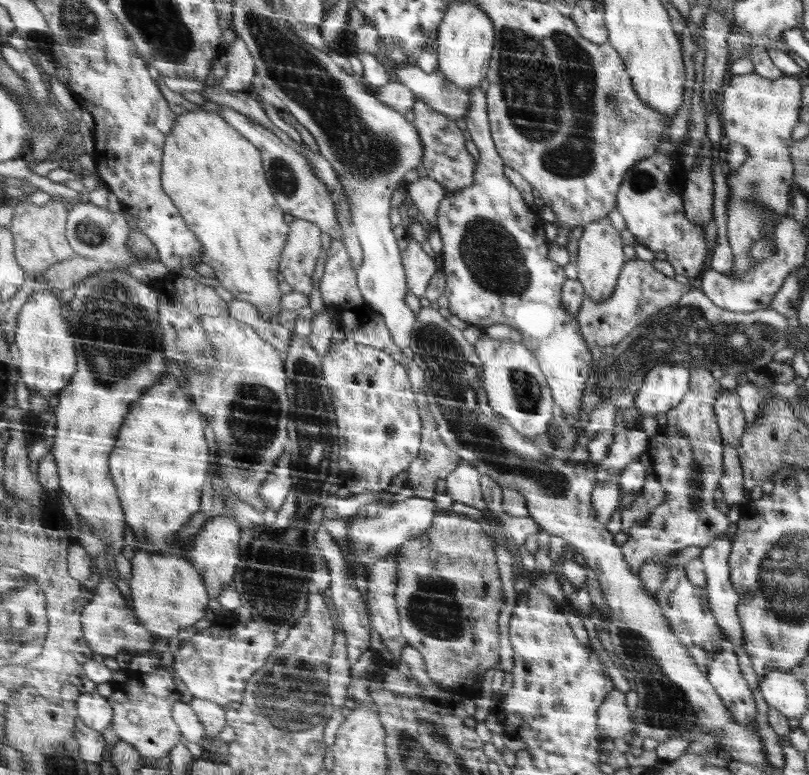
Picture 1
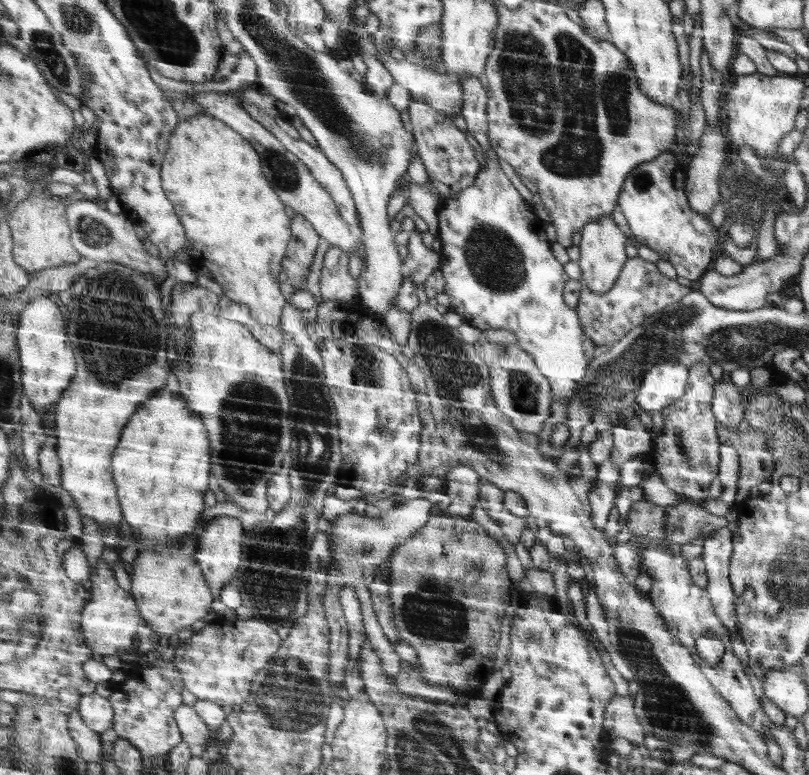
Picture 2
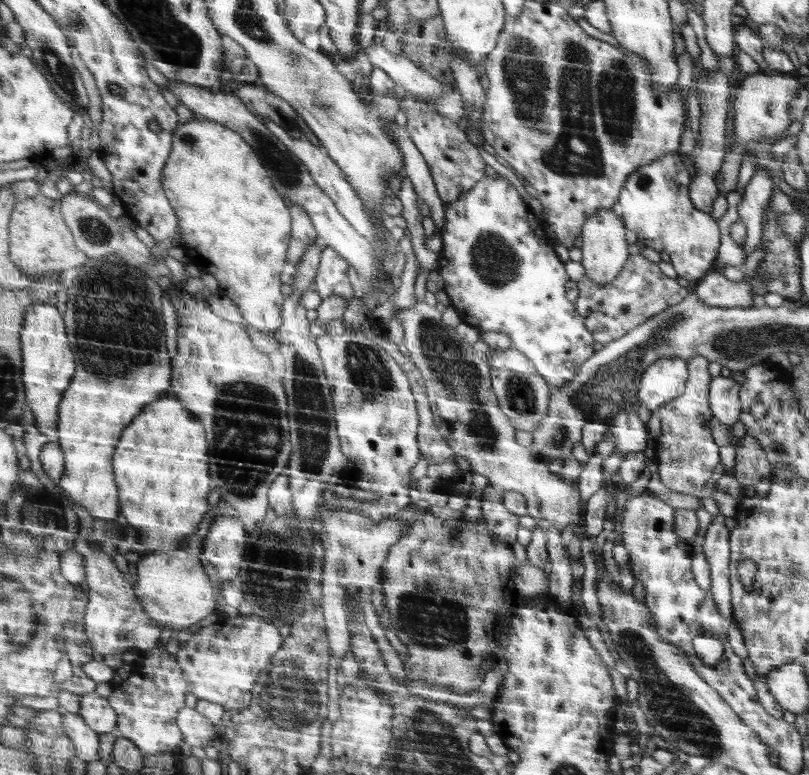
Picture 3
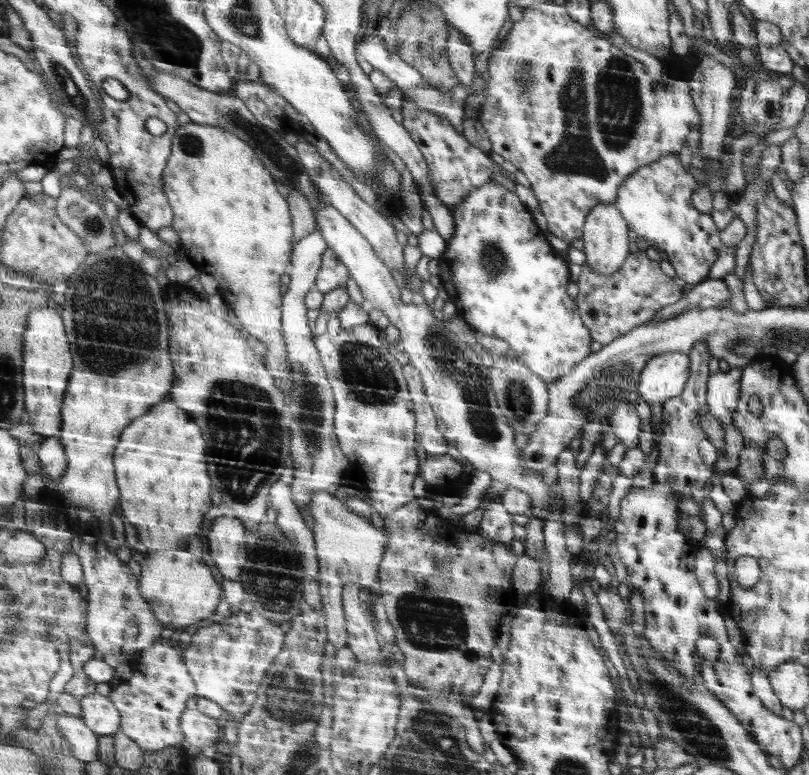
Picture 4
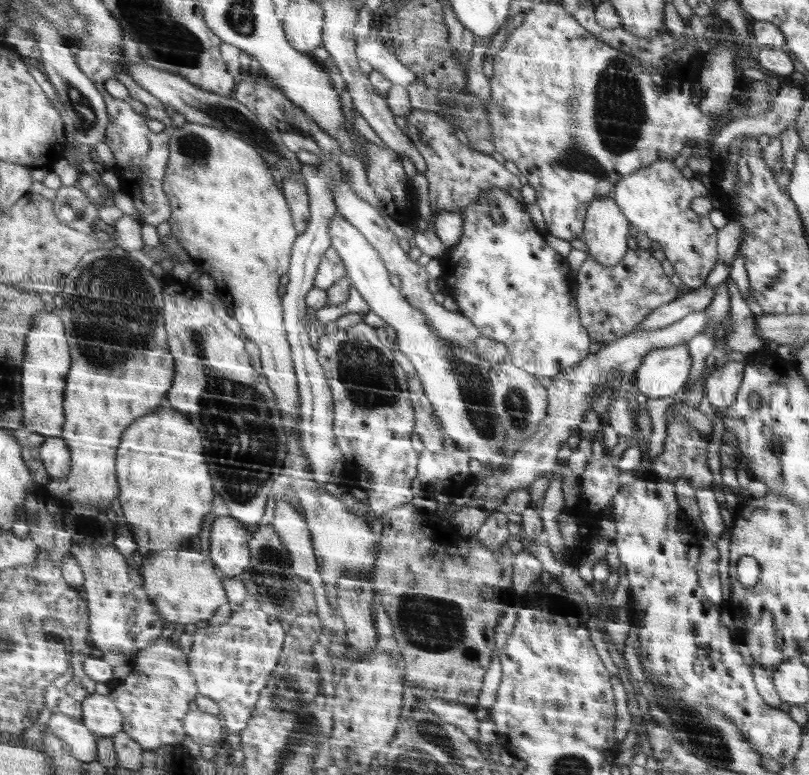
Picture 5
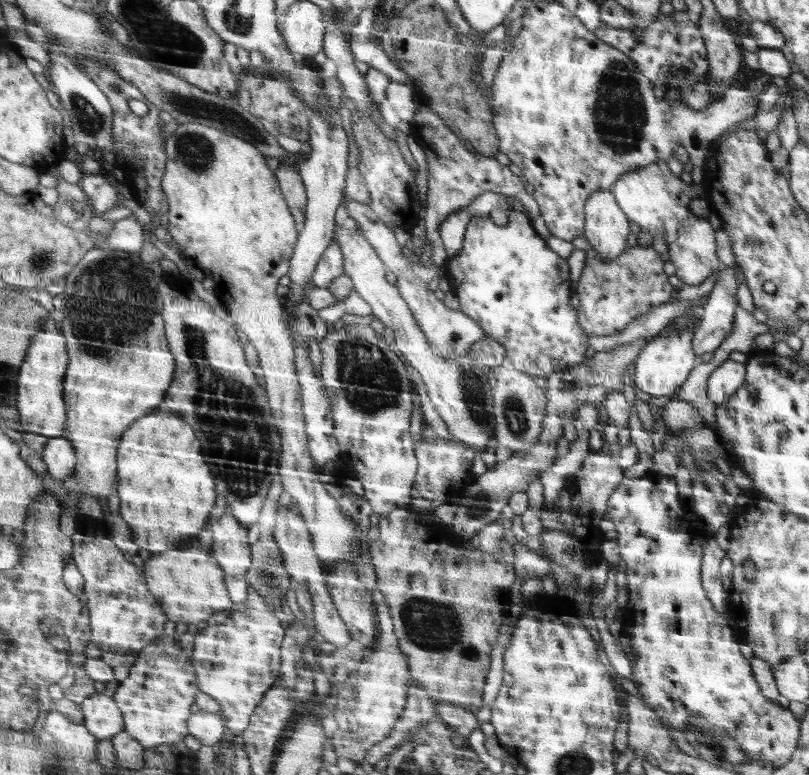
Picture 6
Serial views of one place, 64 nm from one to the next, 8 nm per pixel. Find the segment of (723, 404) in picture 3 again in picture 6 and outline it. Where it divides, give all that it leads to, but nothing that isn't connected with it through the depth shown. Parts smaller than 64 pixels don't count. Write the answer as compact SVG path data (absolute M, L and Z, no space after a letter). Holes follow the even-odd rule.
M733 360L721 362L721 366L715 368L715 372L707 380L707 398L715 404L727 402L729 396L735 394L737 388L741 388L745 382L745 366Z

